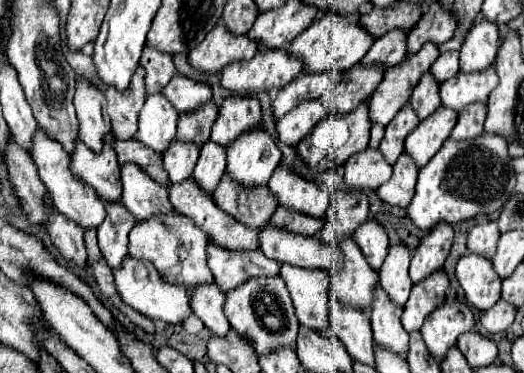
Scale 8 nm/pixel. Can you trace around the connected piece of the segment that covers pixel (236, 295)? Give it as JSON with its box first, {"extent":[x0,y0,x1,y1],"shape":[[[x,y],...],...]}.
{"extent":[225,277,299,355],"shape":[[[259,277],[259,279],[247,279],[247,283],[241,283],[235,287],[235,291],[225,293],[225,315],[231,323],[231,327],[245,337],[259,355],[271,353],[283,345],[295,347],[299,321],[295,317],[295,309],[289,297],[289,291],[281,277]]]}

